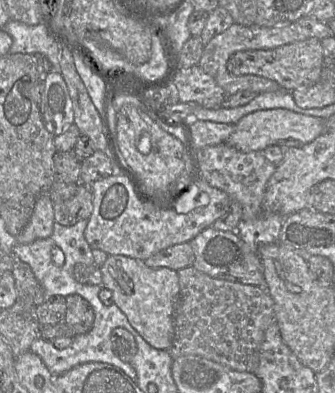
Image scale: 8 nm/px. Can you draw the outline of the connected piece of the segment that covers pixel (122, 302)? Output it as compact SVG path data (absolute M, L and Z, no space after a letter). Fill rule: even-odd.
M109 255L99 269L103 288L112 293L113 303L124 313L130 325L153 348L169 350L174 335L174 312L180 294L177 271L150 268L143 261L123 255Z

